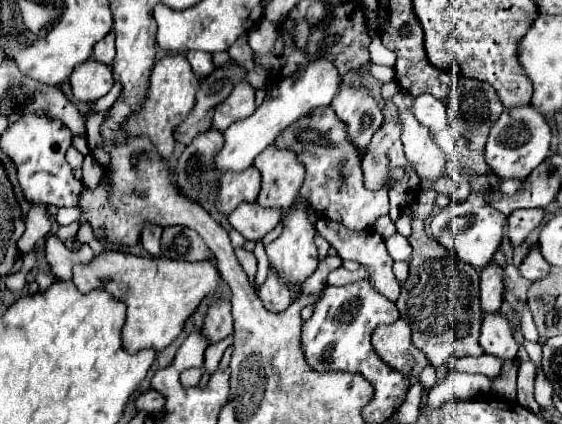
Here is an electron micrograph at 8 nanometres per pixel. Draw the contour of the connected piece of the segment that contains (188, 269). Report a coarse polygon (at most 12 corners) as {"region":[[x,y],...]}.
{"region":[[102,251],[72,267],[82,293],[128,305],[130,353],[160,351],[220,285],[206,261]]}

